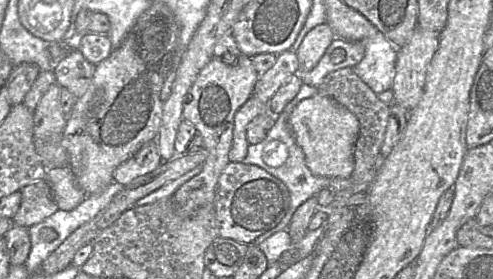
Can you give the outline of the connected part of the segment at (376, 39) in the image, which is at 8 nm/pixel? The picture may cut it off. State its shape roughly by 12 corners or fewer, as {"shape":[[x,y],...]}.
{"shape":[[380,31],[353,67],[376,93],[392,90],[398,48]]}

